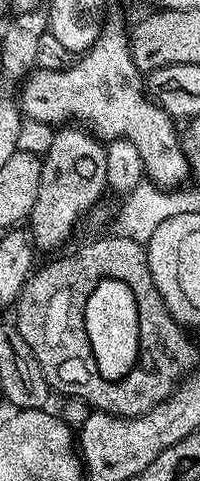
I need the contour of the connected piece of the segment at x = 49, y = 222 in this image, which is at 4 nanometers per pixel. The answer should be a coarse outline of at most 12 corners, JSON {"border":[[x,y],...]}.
{"border":[[89,130],[54,132],[28,218],[50,251],[107,194],[106,148]]}

